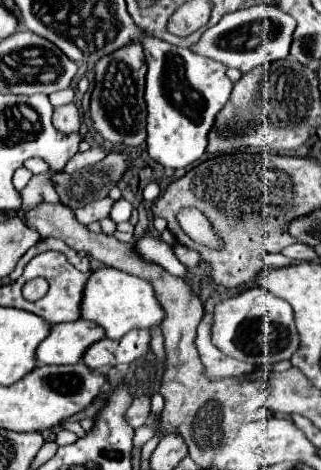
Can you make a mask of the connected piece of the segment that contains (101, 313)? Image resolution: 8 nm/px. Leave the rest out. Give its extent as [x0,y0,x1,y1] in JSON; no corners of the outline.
[82,267,164,339]

